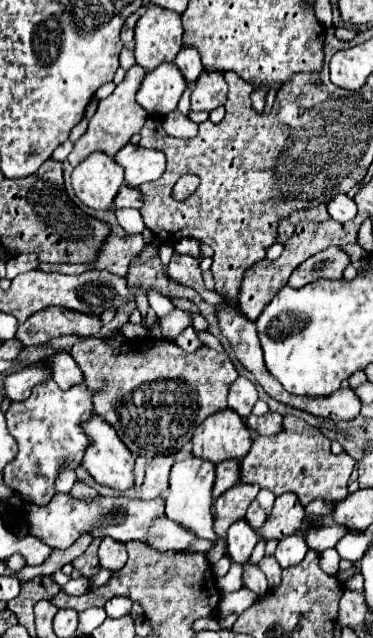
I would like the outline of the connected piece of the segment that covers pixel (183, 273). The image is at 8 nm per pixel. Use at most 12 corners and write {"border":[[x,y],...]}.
{"border":[[175,251],[169,275],[215,307],[221,297],[205,288],[198,259]]}

